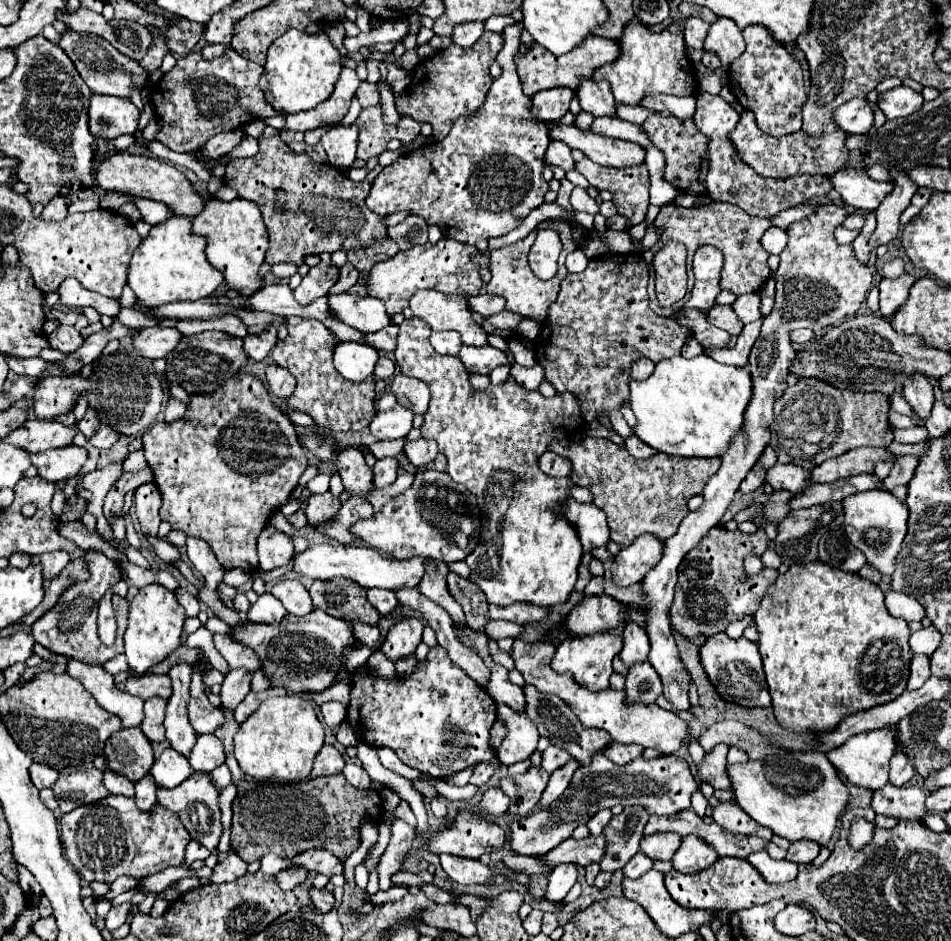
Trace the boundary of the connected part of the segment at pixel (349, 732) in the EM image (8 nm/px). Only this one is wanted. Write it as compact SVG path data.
M344 719L344 721L340 723L340 729L338 729L338 733L336 733L336 739L338 739L338 743L342 743L344 747L348 747L348 745L358 745L358 743L360 743L360 739L358 739L358 735L354 733L352 725L348 723L348 719Z

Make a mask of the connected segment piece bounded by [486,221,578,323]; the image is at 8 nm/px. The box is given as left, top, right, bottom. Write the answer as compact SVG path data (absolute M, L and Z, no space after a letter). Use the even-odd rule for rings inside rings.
M546 221L546 223L542 223L540 227L542 227L542 229L544 229L544 227L552 227L552 229L560 235L560 239L562 239L562 253L560 253L560 259L558 259L558 273L554 275L554 279L552 279L552 281L540 281L540 279L530 271L530 267L528 267L528 251L530 251L530 247L532 247L532 243L534 243L534 237L536 237L536 231L532 231L526 239L522 239L522 241L518 241L518 243L514 243L514 245L506 245L506 247L502 247L502 249L492 251L492 255L490 255L492 279L490 279L490 283L486 285L486 291L488 291L490 295L500 295L500 297L504 297L508 311L514 311L514 313L518 313L518 315L522 315L522 317L532 317L532 319L544 323L546 317L548 317L550 305L556 301L556 295L558 295L558 289L560 289L560 281L568 275L568 271L565 267L566 255L572 253L578 245L576 245L574 239L572 239L572 227L570 227L570 223L566 223L566 221Z

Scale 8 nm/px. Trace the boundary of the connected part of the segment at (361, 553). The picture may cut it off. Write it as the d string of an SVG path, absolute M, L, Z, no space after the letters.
M314 545L306 551L292 557L292 571L310 579L334 579L334 577L346 577L350 581L356 581L364 587L382 587L382 589L398 589L402 585L416 587L420 579L424 577L424 557L416 557L410 561L398 561L398 559L386 559L372 547L348 547L348 545Z

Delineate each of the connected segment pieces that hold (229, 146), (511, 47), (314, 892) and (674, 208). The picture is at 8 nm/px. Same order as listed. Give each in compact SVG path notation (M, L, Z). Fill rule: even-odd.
M236 129L236 131L230 131L230 133L218 133L216 137L212 137L204 147L202 147L202 153L212 157L212 159L218 159L226 153L230 153L238 143L240 139L244 139L244 129Z
M516 21L504 29L504 47L498 53L496 61L502 67L502 75L494 79L484 105L466 117L458 117L450 133L436 141L426 143L424 147L402 155L392 165L384 167L372 183L370 195L366 197L368 209L380 215L390 215L396 211L412 211L426 219L428 225L438 225L442 235L448 239L456 239L468 245L478 247L480 253L490 253L488 241L492 237L506 235L516 227L516 219L526 217L534 207L544 203L544 193L548 191L548 183L542 181L544 169L544 153L548 149L548 129L542 121L536 121L528 113L528 95L522 91L522 83L516 67L516 51L520 49L520 35L524 31L524 23Z
M310 887L308 889L308 895L312 899L312 903L322 909L324 913L328 913L332 907L334 907L334 895L328 891L328 889L316 889L316 887Z
M714 201L714 203L704 205L704 207L698 207L698 209L686 209L686 207L680 207L680 205L668 205L668 207L664 207L658 213L654 227L656 229L662 229L664 233L662 233L660 241L654 247L650 247L648 251L644 251L642 255L644 255L646 263L650 265L647 292L650 300L650 308L657 315L669 317L681 309L685 302L690 299L694 286L694 273L692 269L694 251L698 247L702 247L702 245L714 245L714 247L718 247L724 253L724 267L722 267L722 281L720 281L720 287L722 289L728 289L728 291L732 291L736 295L756 293L764 285L764 281L768 279L768 275L770 275L770 267L768 267L770 253L760 243L764 231L770 227L770 221L764 221L760 217L752 217L752 215L744 213L742 209L738 209L732 203L718 203L718 201ZM664 241L666 243L668 241L678 241L678 243L684 243L686 245L686 269L689 277L685 296L669 308L660 306L656 298L656 276L652 264L654 255L662 249Z

